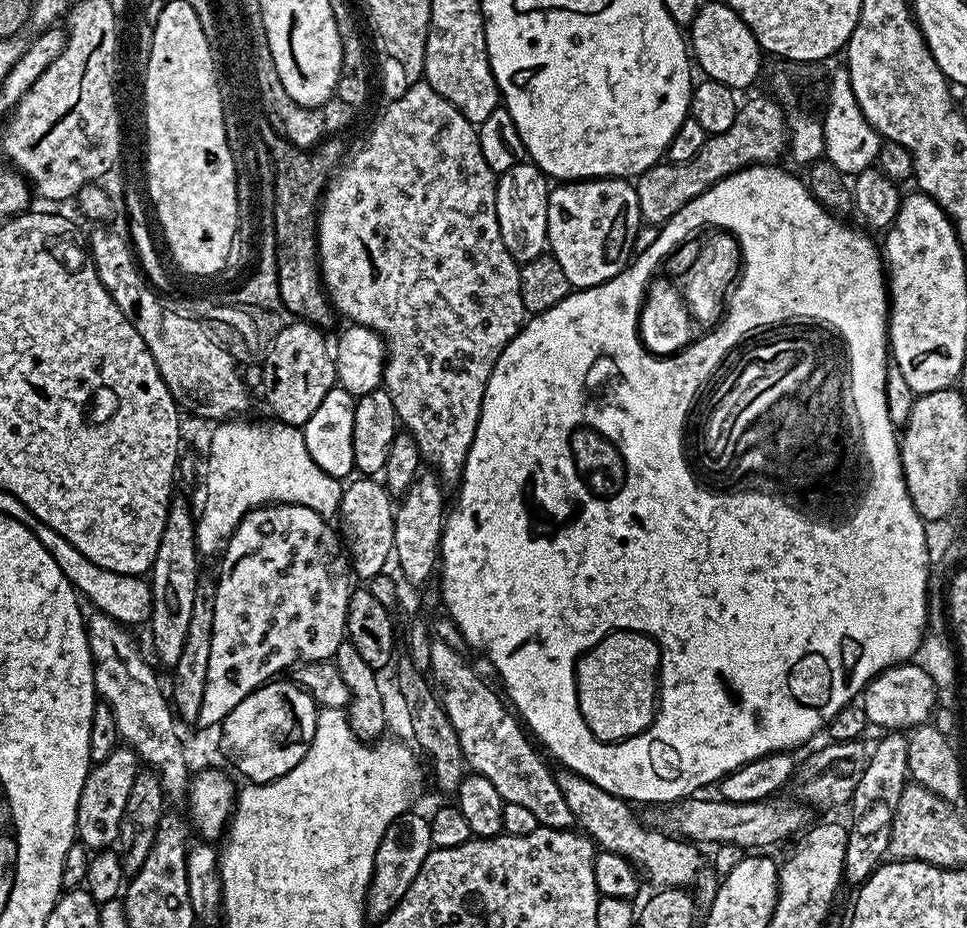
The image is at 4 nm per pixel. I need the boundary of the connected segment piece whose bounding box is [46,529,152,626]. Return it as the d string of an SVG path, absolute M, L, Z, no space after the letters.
M54 529L46 532L46 542L48 542L46 550L58 562L62 574L66 574L66 578L71 582L72 587L85 601L88 599L93 604L91 607L95 611L104 612L109 618L116 620L123 626L143 625L151 616L152 586L143 575L118 574L114 570L106 570L102 566L90 562L90 558L86 558L86 554L78 551L71 542L59 536Z

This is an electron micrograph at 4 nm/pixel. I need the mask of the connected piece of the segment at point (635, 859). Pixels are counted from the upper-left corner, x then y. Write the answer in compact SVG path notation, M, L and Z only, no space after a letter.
M560 768L554 772L554 778L575 823L601 851L622 854L655 889L692 886L702 868L701 849L695 843L646 828L638 822L627 801L602 790L576 772Z

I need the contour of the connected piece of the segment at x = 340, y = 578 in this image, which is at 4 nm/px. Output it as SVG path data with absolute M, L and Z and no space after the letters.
M266 504L245 512L244 516L231 529L232 537L224 548L224 557L220 560L220 581L214 584L214 630L210 638L210 666L206 670L206 686L204 694L209 705L221 700L225 706L232 706L246 698L251 692L271 681L280 674L283 668L289 670L310 660L332 660L338 646L346 640L346 614L348 613L348 597L354 591L354 580L350 575L349 557L338 535L337 529L327 519L319 516L314 510L298 504Z

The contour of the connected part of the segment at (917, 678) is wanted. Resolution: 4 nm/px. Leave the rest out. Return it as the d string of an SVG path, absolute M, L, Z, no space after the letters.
M905 662L881 672L870 681L862 693L864 717L869 725L877 724L880 730L913 730L933 719L938 707L938 689L919 663Z

